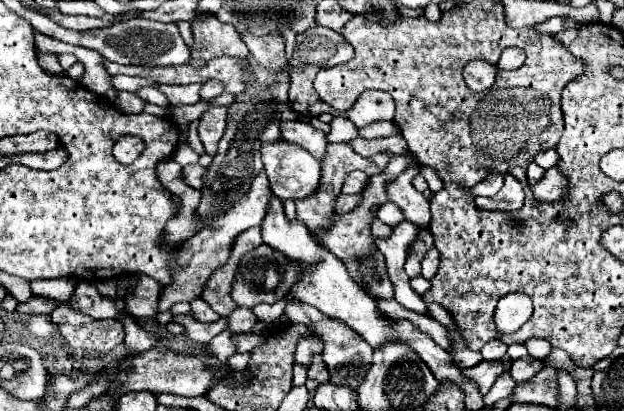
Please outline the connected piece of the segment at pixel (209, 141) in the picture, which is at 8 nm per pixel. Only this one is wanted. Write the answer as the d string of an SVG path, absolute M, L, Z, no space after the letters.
M212 106L208 112L204 112L200 126L198 126L198 138L204 144L206 154L214 156L216 154L216 144L222 138L224 130L226 130L226 106L218 108Z

